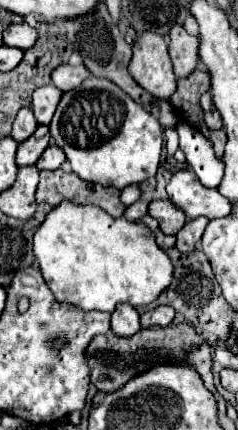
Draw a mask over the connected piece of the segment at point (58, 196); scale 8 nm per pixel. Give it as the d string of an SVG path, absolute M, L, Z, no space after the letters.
M42 170L40 184L36 192L38 202L50 202L58 206L60 202L76 202L76 204L94 204L106 210L110 216L124 216L126 206L120 202L120 190L104 188L100 184L88 184L80 180L76 174L68 174L64 170Z

